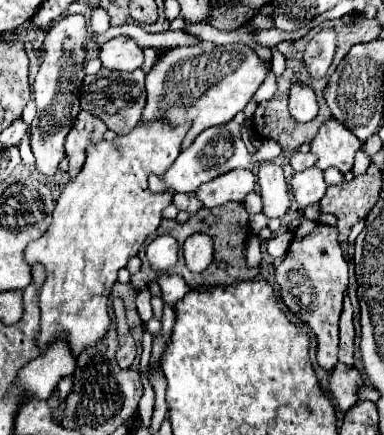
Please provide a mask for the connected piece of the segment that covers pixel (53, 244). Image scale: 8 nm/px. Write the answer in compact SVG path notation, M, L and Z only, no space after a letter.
M138 124L132 132L126 136L118 136L114 142L98 142L90 144L86 150L86 164L80 170L80 174L70 180L52 212L52 224L48 232L32 242L26 252L24 260L30 268L36 264L42 264L46 270L46 280L38 292L38 306L40 306L40 332L36 336L36 344L40 348L40 354L46 354L50 344L64 336L68 342L68 348L74 358L78 358L86 348L96 346L110 330L110 314L108 314L108 296L118 280L116 274L120 268L128 264L130 258L138 254L138 248L150 236L162 220L162 210L172 202L170 192L164 192L162 196L152 196L148 190L148 176L150 174L162 174L170 168L170 164L180 154L180 142L186 136L186 124L184 126L164 126L164 124Z

